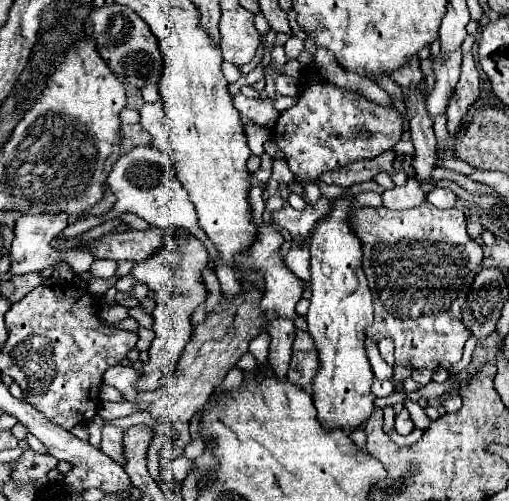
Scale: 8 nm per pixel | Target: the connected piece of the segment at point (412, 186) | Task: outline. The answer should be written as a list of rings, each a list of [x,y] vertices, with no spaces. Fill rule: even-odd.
[[[408,177],[406,185],[402,187],[390,187],[382,193],[384,207],[388,209],[412,209],[426,201],[426,193],[422,191],[420,183],[412,177]]]

